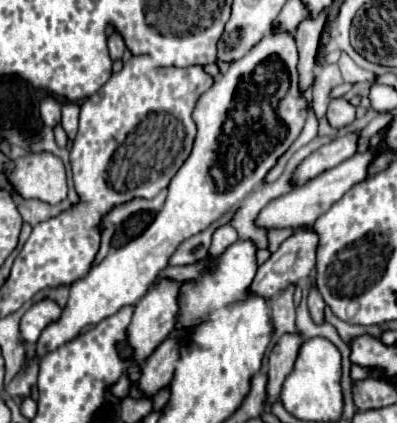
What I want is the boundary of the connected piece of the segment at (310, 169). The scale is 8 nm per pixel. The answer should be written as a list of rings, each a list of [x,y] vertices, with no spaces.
[[[356,134],[340,136],[324,146],[320,146],[316,152],[312,152],[292,174],[292,186],[304,186],[308,180],[316,178],[318,174],[338,166],[346,158],[350,158],[356,152]]]

